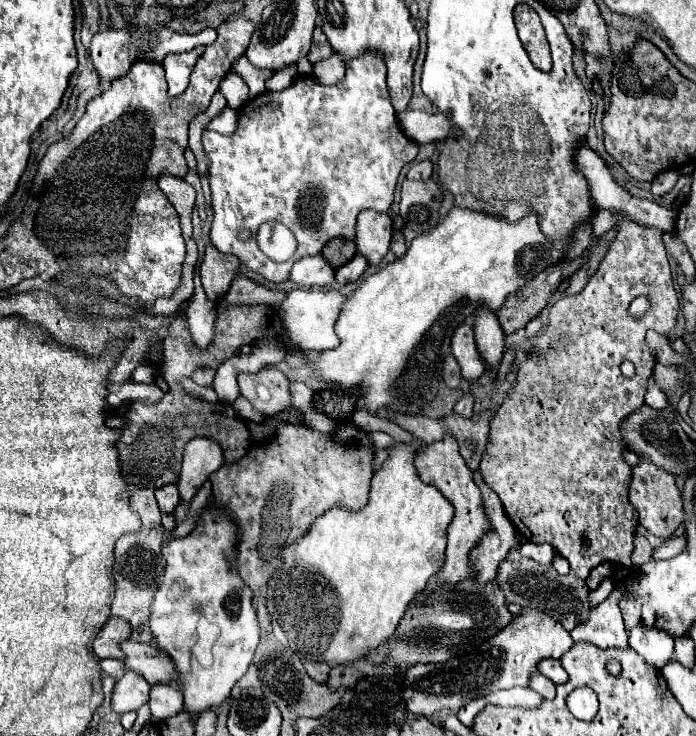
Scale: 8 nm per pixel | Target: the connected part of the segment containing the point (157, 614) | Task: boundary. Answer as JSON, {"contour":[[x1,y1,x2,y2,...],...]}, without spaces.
{"contour":[[212,505,202,511,196,529,186,537,174,537,162,545,166,573,152,601,152,645,166,651,180,673,186,713,198,717,204,709,220,707,232,685,252,663,260,625,252,605,252,591,226,557,236,553,236,525,216,513]]}

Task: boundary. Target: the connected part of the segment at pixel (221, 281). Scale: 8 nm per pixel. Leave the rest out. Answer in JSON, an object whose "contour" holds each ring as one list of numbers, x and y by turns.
{"contour":[[214,245,206,247,206,255,200,265,200,275,210,301,220,301,228,293,230,283,238,273,238,265,238,257,220,253]]}

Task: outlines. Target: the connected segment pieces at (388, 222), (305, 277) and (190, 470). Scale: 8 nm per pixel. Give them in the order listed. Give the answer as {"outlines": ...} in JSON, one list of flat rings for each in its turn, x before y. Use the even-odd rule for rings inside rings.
{"outlines":[[[364,209,356,223,356,247,370,265,378,265,392,239,392,217,388,213,376,213,374,209]],[[322,255,302,257,290,271,290,281,300,287,324,287,334,283,334,269]],[[194,437,188,441,184,449,184,463,178,479,178,491,180,499,184,503,192,501,196,491,204,485,208,475,224,465,224,451,216,441,204,439,204,437]]]}

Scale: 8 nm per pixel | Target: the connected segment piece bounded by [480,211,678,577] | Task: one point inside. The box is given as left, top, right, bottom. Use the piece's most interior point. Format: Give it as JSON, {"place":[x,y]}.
{"place":[554,456]}

